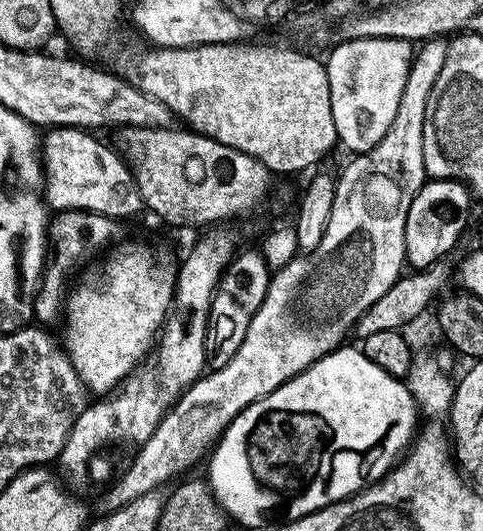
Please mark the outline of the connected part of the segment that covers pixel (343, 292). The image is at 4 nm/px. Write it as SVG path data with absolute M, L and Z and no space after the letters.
M432 37L414 50L405 91L401 95L397 115L385 139L381 139L381 143L377 143L377 147L373 147L368 153L352 156L352 161L344 167L343 174L338 174L333 211L329 215L329 223L325 227L321 243L317 243L312 253L295 256L287 266L274 270L265 299L257 309L257 315L253 315L253 323L249 323L249 331L245 331L245 339L237 355L233 355L233 359L229 359L225 367L211 369L184 390L183 396L164 415L149 441L138 446L136 453L139 454L132 459L131 466L114 478L113 484L107 490L112 489L103 497L104 510L120 509L133 503L133 499L141 499L141 495L162 490L162 485L170 477L178 478L183 475L178 473L183 473L190 465L197 464L203 456L204 460L212 446L227 430L231 420L242 409L249 407L254 401L260 401L298 373L304 373L326 353L340 348L346 342L343 340L346 339L347 332L349 335L361 317L400 278L407 260L405 225L409 207L423 182L428 180L423 158L427 100L433 91L433 83L437 83L437 75L441 75L441 67L445 67L446 58L447 41L442 37Z

